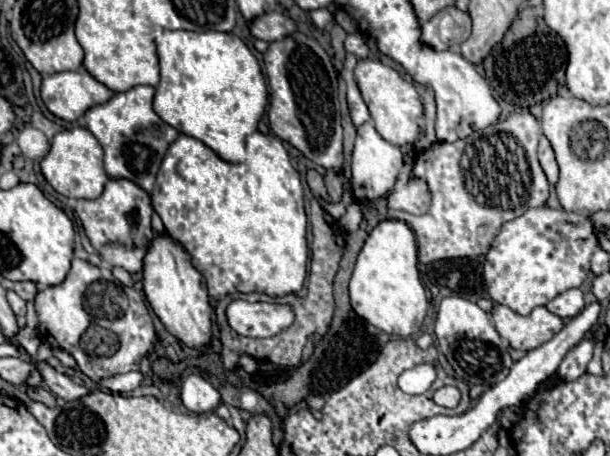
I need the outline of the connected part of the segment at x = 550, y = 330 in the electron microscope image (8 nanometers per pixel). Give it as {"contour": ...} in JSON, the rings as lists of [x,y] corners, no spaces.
{"contour":[[[496,304],[492,310],[492,320],[498,334],[516,350],[534,350],[562,330],[562,320],[550,314],[544,306],[534,308],[528,316],[520,316],[508,306]]]}

